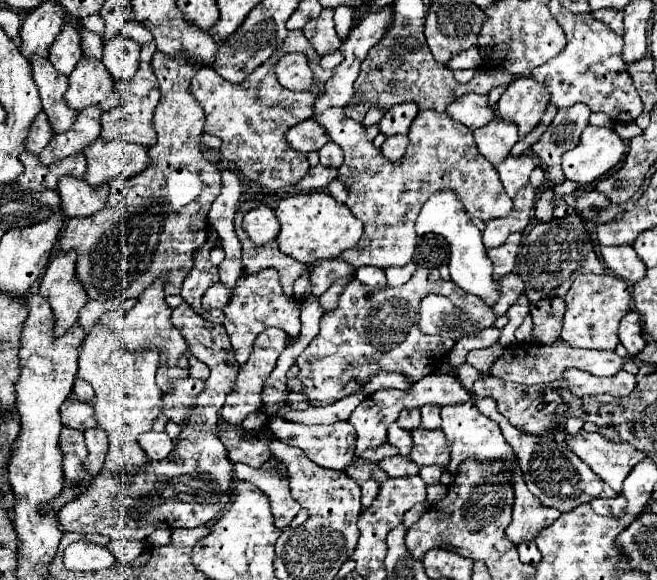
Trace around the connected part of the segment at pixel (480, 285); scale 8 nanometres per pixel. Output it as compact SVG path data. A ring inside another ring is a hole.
M443 189L433 193L421 207L421 213L415 223L415 231L419 233L439 233L447 239L451 257L449 257L449 271L451 271L451 281L455 281L459 287L463 287L467 293L479 295L489 307L497 303L499 297L499 287L493 281L493 263L489 261L485 247L481 243L481 231L471 223L469 213L465 211L461 199L453 189Z

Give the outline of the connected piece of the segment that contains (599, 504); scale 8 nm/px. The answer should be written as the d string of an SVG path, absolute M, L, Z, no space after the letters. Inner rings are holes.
M617 495L615 499L597 497L597 499L591 501L591 507L599 515L621 515L623 509L625 509L625 499L621 495Z

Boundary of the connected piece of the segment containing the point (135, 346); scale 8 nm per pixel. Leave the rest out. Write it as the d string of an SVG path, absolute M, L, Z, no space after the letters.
M163 281L159 283L153 283L151 287L147 287L147 291L139 297L137 305L129 311L125 311L121 315L121 311L105 311L101 317L99 317L99 323L107 329L111 329L121 341L123 345L127 347L127 351L133 351L133 353L145 353L151 347L159 349L159 353L167 359L167 365L169 367L175 367L179 357L187 355L189 349L187 349L187 343L183 341L183 335L171 325L171 307L165 303L165 293L163 293Z

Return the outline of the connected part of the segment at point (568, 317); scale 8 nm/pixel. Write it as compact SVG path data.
M609 273L603 275L579 275L565 295L567 311L563 317L561 339L571 347L581 349L607 349L613 351L619 345L617 327L621 317L631 309L631 289L629 285Z

